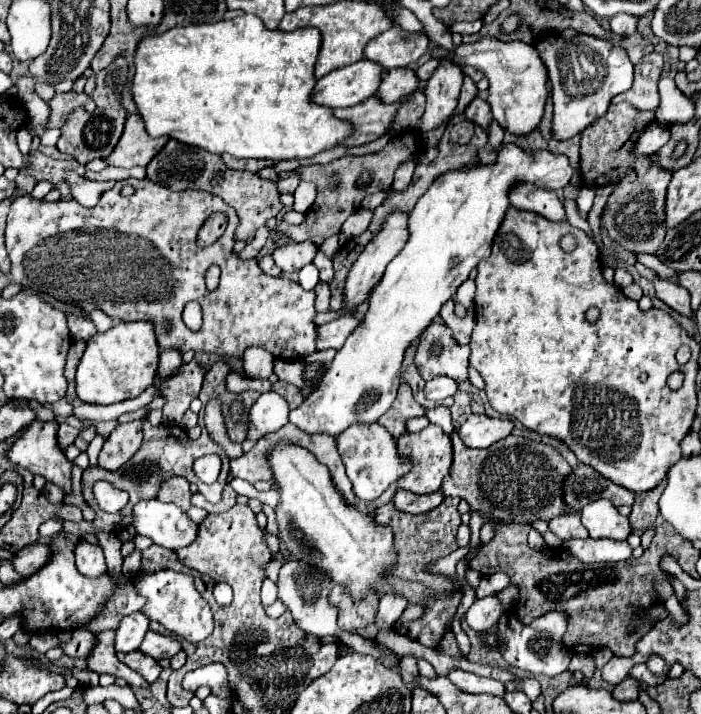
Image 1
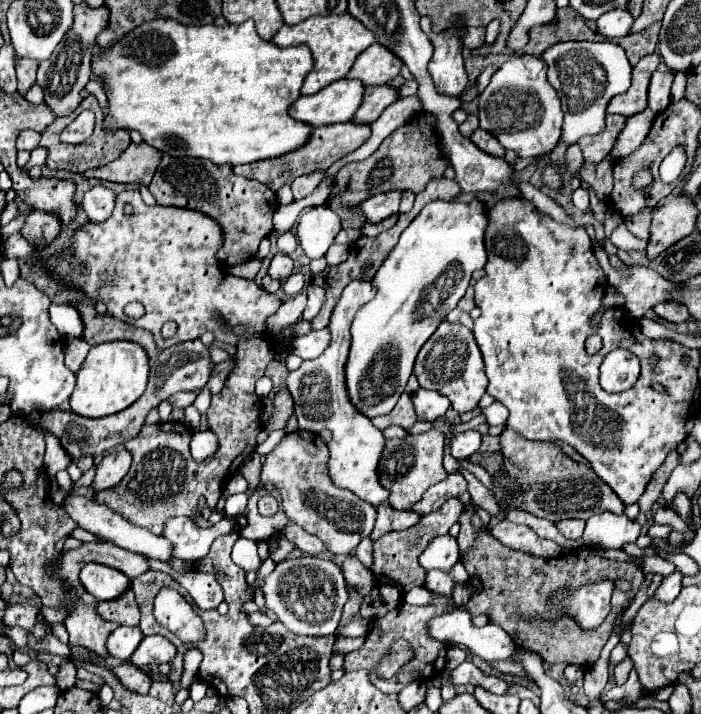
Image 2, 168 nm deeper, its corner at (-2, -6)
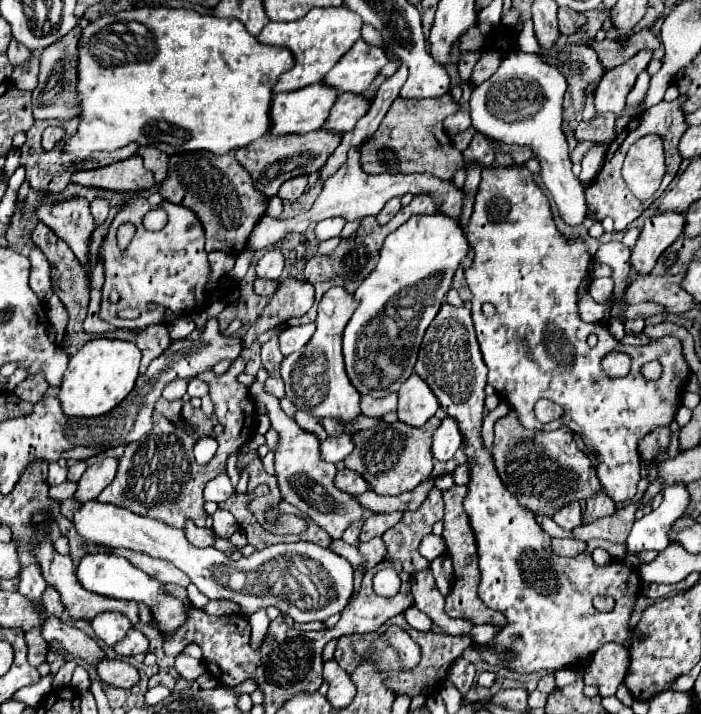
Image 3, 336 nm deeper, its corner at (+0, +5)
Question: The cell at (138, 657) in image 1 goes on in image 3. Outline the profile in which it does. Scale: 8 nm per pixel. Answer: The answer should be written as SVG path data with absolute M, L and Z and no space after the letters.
M108 657L106 661L98 661L98 675L102 681L114 687L122 687L122 689L132 689L140 681L136 667L132 667L126 661L108 659Z

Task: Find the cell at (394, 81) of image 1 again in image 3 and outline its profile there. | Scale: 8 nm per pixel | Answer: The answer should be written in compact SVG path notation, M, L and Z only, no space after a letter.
M340 93L324 127L336 133L346 133L354 129L354 125L358 123L360 117L364 117L368 107L370 107L368 97L360 93Z

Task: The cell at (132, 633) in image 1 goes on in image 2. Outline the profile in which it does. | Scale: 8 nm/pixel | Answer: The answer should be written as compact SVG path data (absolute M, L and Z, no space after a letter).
M118 626L106 640L106 650L110 656L118 658L118 660L128 660L132 656L132 652L138 648L140 640L144 638L144 634L140 632L140 628L130 628L130 626Z

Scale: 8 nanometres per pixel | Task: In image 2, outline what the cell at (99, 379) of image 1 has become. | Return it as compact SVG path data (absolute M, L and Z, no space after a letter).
M118 340L92 346L82 368L76 372L76 388L70 396L70 410L86 418L104 418L116 414L130 404L134 404L146 388L148 382L148 354L134 342Z

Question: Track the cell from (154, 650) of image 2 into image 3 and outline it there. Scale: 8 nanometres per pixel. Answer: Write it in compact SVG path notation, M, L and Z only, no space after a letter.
M130 629L130 633L118 645L114 645L114 651L118 655L134 657L134 655L140 655L140 653L148 653L148 647L150 647L148 637L138 629Z

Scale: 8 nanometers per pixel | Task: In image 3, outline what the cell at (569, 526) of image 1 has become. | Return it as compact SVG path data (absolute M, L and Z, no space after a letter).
M574 501L574 503L570 503L570 505L564 505L562 509L558 509L558 513L554 513L552 519L554 519L562 529L566 529L566 531L574 529L576 525L582 523L582 517L580 517L580 503Z

